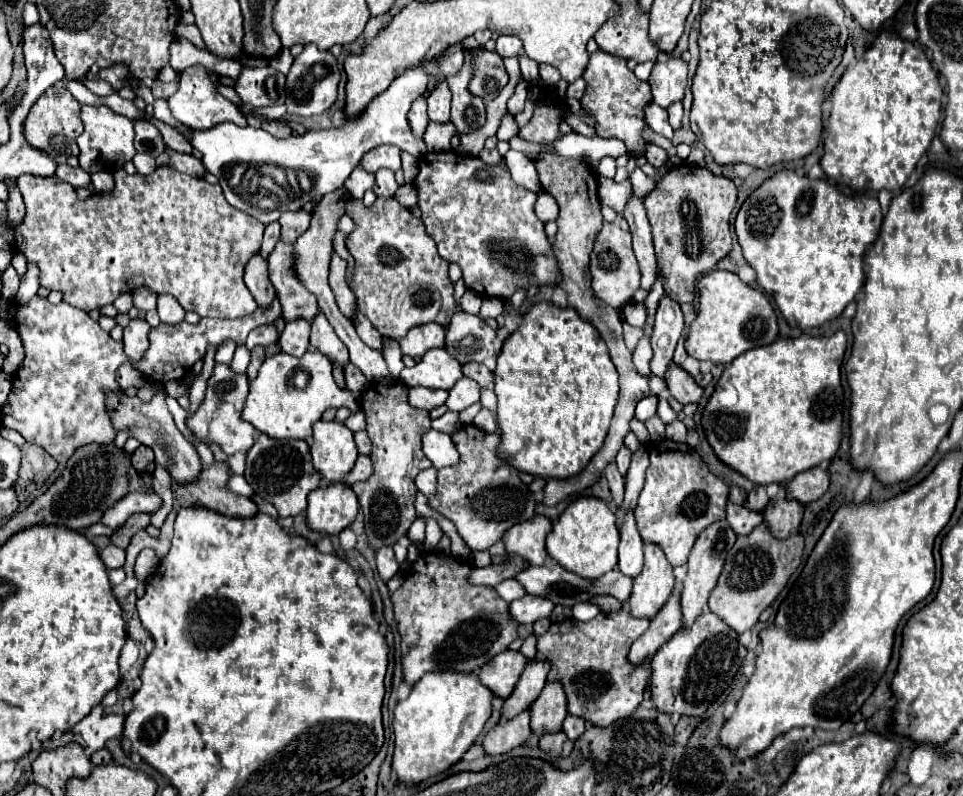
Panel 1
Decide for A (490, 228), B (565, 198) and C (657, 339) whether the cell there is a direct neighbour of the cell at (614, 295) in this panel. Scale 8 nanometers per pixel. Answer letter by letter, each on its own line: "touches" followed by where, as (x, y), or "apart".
A: apart
B: touches (591, 276)
C: apart

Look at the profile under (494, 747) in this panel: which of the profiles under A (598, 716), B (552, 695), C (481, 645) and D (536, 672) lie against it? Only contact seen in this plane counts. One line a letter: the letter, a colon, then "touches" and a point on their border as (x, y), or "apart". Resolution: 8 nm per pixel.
A: apart
B: touches (529, 722)
C: apart
D: touches (515, 716)

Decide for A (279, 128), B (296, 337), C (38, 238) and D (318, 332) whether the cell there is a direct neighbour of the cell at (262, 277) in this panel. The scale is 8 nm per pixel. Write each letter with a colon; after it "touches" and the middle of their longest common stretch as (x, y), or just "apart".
A: apart
B: apart
C: touches (244, 281)
D: apart

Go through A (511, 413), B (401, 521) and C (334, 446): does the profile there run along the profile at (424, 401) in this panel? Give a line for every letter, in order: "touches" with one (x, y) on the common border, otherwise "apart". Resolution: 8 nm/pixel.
A: apart
B: touches (411, 403)
C: apart

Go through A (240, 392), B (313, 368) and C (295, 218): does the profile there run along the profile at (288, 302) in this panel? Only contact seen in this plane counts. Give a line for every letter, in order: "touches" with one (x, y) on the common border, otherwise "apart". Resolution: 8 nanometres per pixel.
A: apart
B: apart
C: touches (286, 242)

